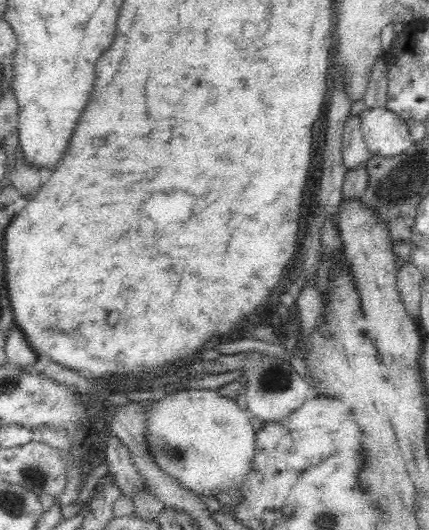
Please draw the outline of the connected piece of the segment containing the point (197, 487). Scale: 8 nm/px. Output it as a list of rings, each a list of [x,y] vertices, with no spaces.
[[[190,389],[178,391],[173,395],[168,395],[159,401],[154,402],[154,408],[149,412],[145,413],[147,415],[147,446],[149,447],[149,452],[152,454],[154,461],[160,466],[162,471],[165,471],[170,477],[174,478],[182,487],[189,491],[192,491],[196,497],[206,496],[208,498],[215,498],[216,495],[225,492],[226,490],[238,490],[241,488],[245,477],[251,472],[253,466],[253,459],[255,454],[255,439],[256,431],[250,422],[249,413],[247,410],[242,410],[235,399],[230,399],[227,397],[222,397],[218,393],[218,390],[210,389]]]

